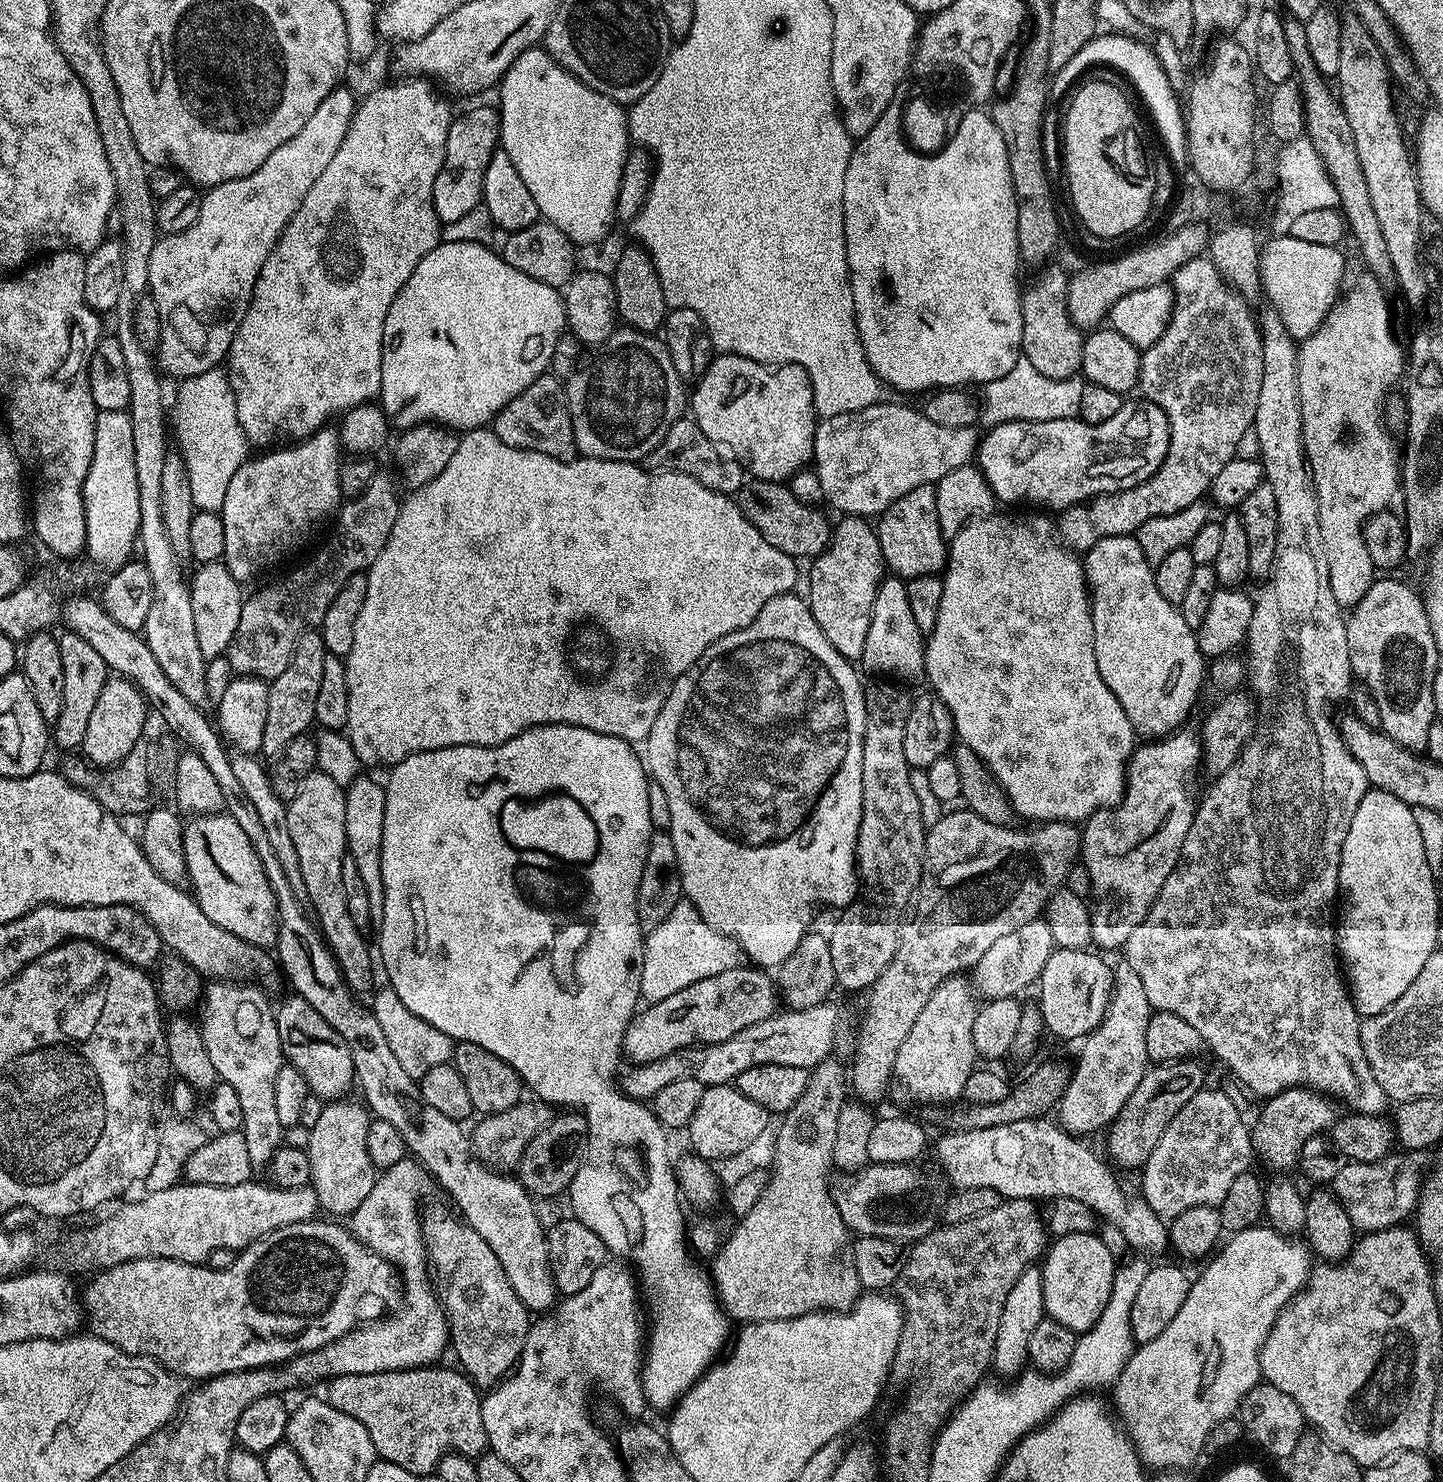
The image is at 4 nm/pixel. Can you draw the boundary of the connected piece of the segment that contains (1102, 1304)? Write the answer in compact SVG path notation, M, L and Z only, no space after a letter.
M1096 1232L1055 1237L1040 1268L1045 1313L1077 1334L1090 1330L1106 1310L1117 1267Z

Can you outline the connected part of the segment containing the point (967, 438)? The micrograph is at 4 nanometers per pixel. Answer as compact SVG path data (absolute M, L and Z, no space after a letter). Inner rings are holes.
M881 402L866 406L866 410L826 416L816 425L812 460L818 482L822 482L825 501L829 505L832 503L840 514L879 517L895 500L902 498L902 494L910 494L910 490L918 486L935 485L937 480L950 474L950 470L958 470L963 464L969 463L978 451L978 432L976 436L975 427L938 426L938 422L927 420L919 407L892 403Z

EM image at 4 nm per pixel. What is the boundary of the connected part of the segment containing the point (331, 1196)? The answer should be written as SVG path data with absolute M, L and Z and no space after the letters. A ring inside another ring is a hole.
M341 1098L325 1103L318 1123L310 1128L310 1146L306 1150L310 1158L310 1186L314 1190L319 1207L323 1211L325 1208L329 1212L327 1215L332 1218L351 1217L352 1212L358 1210L358 1206L362 1206L363 1200L370 1195L370 1190L374 1190L378 1175L378 1169L370 1162L370 1154L366 1150L366 1138L373 1117L359 1099L352 1099Z

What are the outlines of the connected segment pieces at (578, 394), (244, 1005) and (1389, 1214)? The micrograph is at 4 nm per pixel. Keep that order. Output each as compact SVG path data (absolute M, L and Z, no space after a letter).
M627 326L621 327L612 333L612 337L604 341L595 349L592 361L581 363L580 367L567 377L566 380L566 399L568 401L568 413L570 422L574 430L574 442L576 443L577 453L581 457L591 458L593 460L627 460L629 462L643 461L650 453L656 449L664 439L668 437L670 426L674 426L676 420L681 419L686 412L686 387L685 381L674 370L672 355L668 353L667 343L659 335L649 334L647 332L638 332Z
M224 978L203 989L202 1003L198 1013L202 1042L206 1042L206 1054L210 1054L210 1062L214 1062L217 1077L223 1083L229 1084L238 1094L242 1105L242 1131L246 1138L246 1151L250 1153L253 1169L267 1169L270 1158L274 1158L274 1150L282 1147L284 1130L282 1122L278 1122L276 1103L274 1102L274 1082L278 1079L278 1070L286 1061L282 1042L278 1038L278 1026L274 1004L268 1001L268 996L260 988L255 988L252 982L237 982L232 978Z
M1409 1151L1404 1156L1390 1154L1378 1162L1341 1163L1338 1178L1334 1178L1330 1190L1342 1202L1346 1214L1350 1214L1350 1222L1357 1233L1367 1234L1395 1228L1403 1225L1404 1220L1413 1215L1420 1202L1424 1156L1421 1153Z

